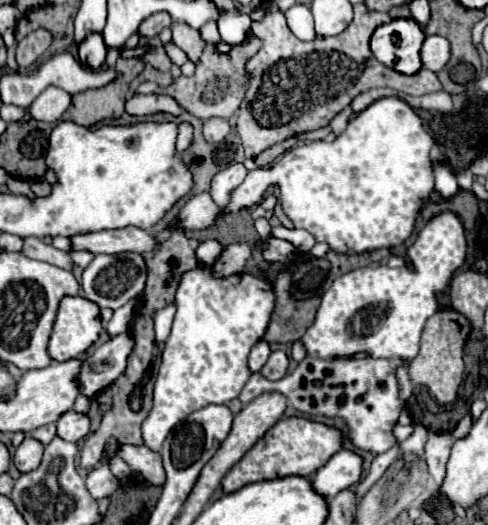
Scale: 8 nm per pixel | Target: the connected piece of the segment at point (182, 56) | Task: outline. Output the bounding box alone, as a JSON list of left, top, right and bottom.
[167,42,189,68]

